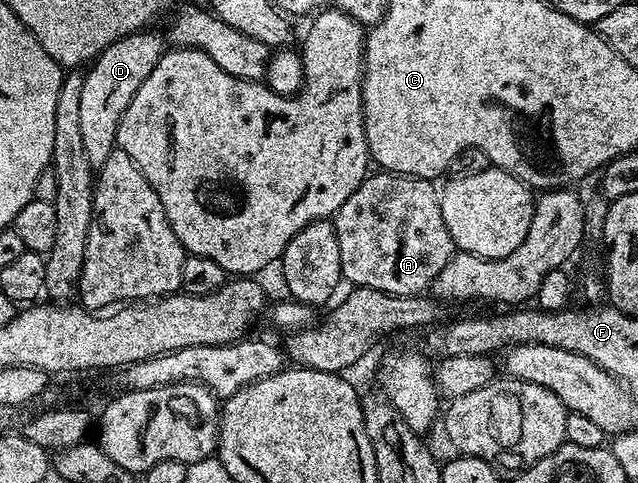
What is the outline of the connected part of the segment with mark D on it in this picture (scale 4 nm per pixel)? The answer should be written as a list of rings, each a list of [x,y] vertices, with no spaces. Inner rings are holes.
[[[151,30],[129,32],[116,42],[106,46],[99,56],[85,69],[80,90],[80,135],[84,141],[84,150],[88,153],[91,164],[101,166],[104,158],[112,154],[118,143],[118,127],[128,102],[140,90],[144,78],[152,74],[152,66],[164,51],[164,36]]]

